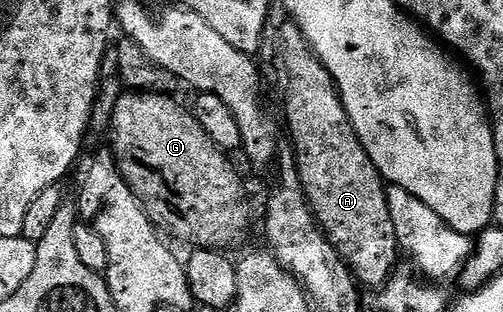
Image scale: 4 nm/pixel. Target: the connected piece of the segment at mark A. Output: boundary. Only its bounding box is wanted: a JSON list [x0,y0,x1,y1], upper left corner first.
[284,21,398,289]

